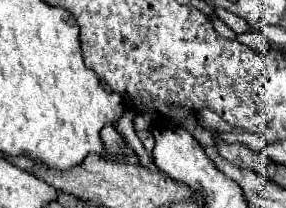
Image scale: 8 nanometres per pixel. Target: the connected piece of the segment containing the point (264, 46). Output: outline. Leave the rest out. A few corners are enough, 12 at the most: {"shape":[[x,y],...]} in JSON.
{"shape":[[258,31],[236,35],[236,41],[258,51],[270,49],[268,39]]}

